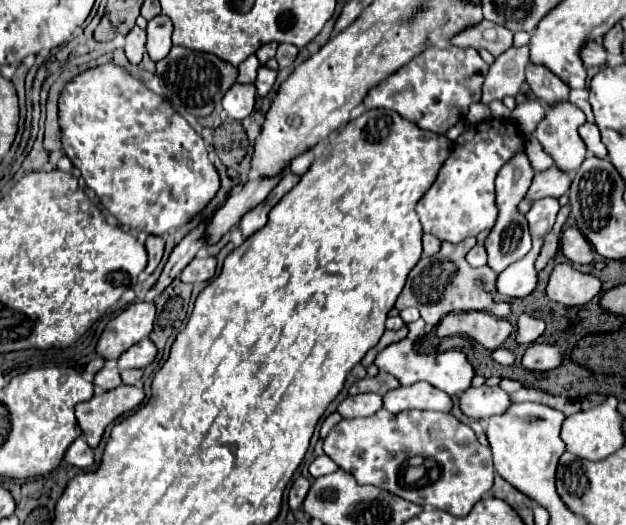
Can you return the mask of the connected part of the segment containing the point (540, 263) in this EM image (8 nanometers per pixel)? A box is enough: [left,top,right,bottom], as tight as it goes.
[535,205,570,271]

